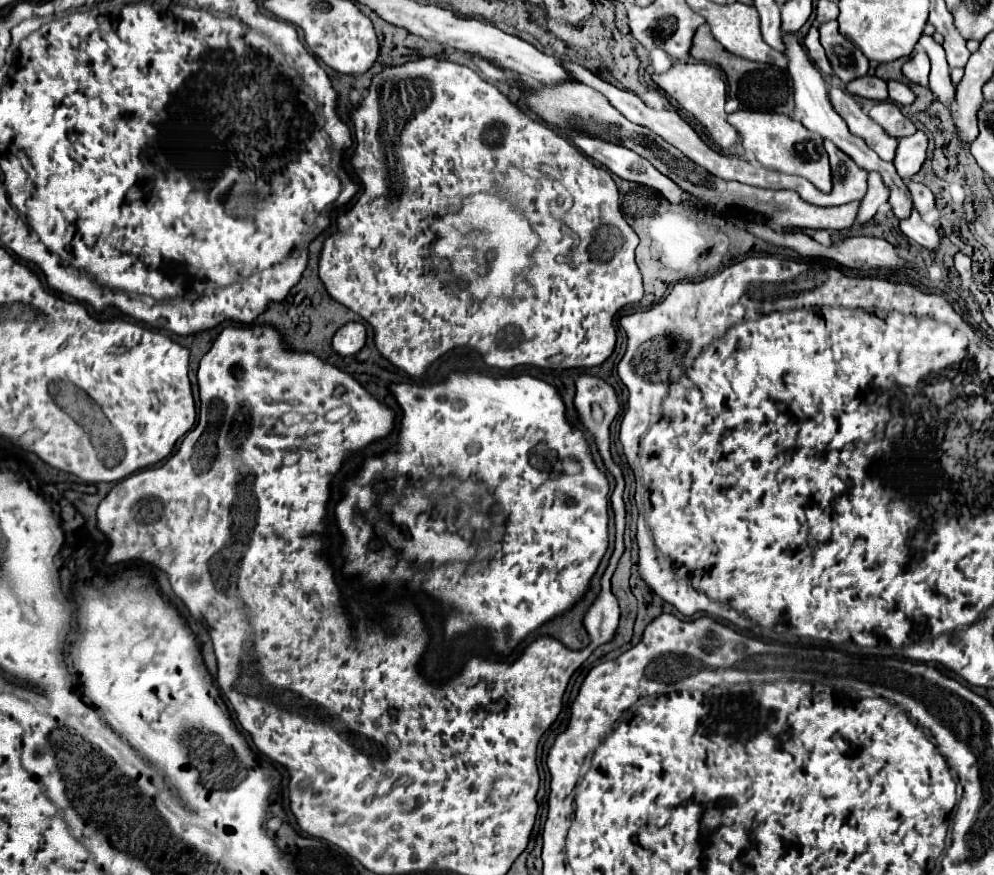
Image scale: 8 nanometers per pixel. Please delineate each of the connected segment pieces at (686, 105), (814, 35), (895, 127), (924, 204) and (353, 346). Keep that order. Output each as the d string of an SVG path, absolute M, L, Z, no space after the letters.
M675 63L667 73L663 75L653 75L653 81L667 93L671 95L683 109L687 109L691 115L695 115L709 131L713 141L719 147L731 147L737 141L737 131L727 123L727 113L725 113L725 99L727 99L727 85L725 85L725 75L719 67L707 65L707 63Z
M811 25L809 33L805 35L803 45L805 45L805 49L807 49L809 57L813 59L813 63L819 67L819 71L821 71L821 73L825 73L825 75L829 75L829 73L831 73L831 65L827 63L825 51L823 51L823 47L821 47L821 43L819 43L819 29L817 29L815 25Z
M877 103L871 111L869 111L869 117L873 119L873 121L877 121L885 131L887 131L887 135L891 135L891 137L895 137L895 139L903 139L903 137L909 137L909 135L913 135L915 131L917 131L917 127L915 127L915 123L909 119L909 117L905 117L901 111L899 111L899 107L897 105L893 105L893 103Z
M907 183L909 191L911 191L911 199L913 199L913 205L919 213L927 213L931 209L935 209L935 197L931 193L929 187L921 185L921 183Z
M347 323L333 337L333 349L339 355L355 355L365 345L367 331L363 323Z

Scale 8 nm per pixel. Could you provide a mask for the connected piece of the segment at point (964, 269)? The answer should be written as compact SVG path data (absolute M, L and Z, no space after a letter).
M961 251L955 253L953 259L955 259L955 269L961 275L963 285L969 285L969 281L971 281L971 259L967 255L963 255Z

